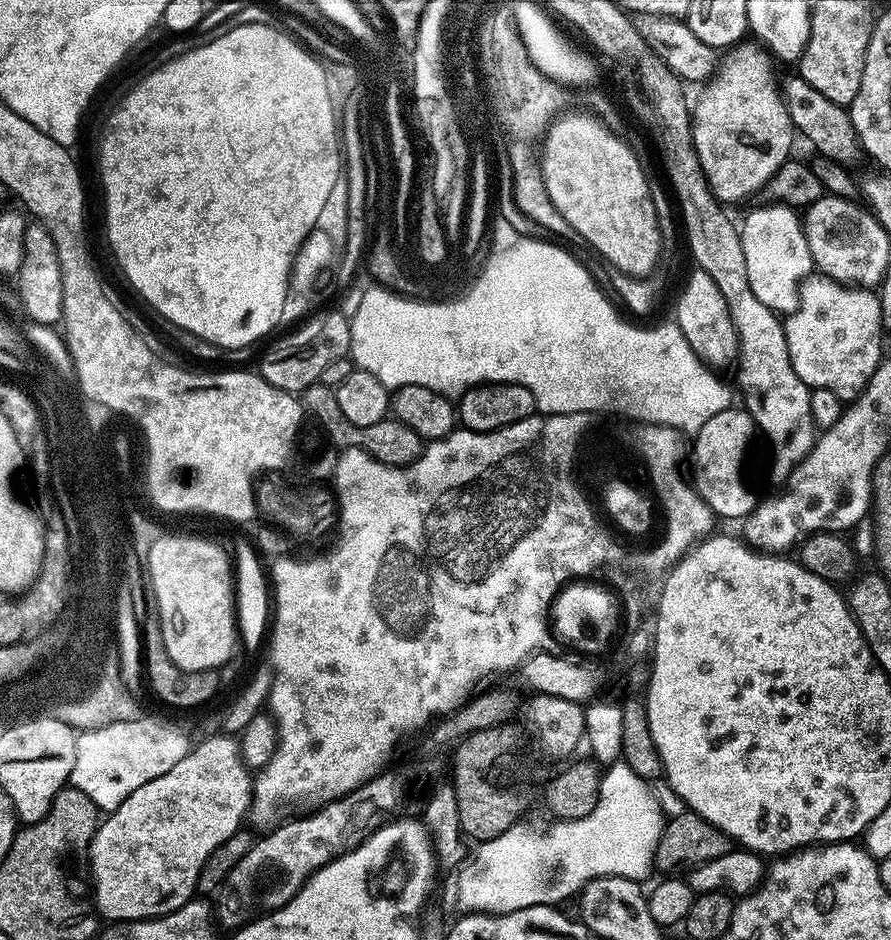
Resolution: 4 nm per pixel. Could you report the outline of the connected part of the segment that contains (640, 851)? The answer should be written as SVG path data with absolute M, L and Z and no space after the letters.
M623 762L607 765L600 777L597 805L586 817L577 820L560 820L544 834L523 828L517 822L493 840L481 843L476 857L469 859L459 869L456 880L456 900L468 914L499 914L513 912L539 904L559 905L577 895L585 884L599 876L621 876L627 880L644 882L654 872L656 847L664 833L666 817L652 793L649 781L638 778L634 770Z

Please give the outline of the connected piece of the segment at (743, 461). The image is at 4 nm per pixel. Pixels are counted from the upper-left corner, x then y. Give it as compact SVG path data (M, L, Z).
M730 406L714 418L710 418L702 426L702 430L694 433L694 440L690 448L690 472L694 477L694 487L696 492L712 508L717 517L725 516L728 520L743 521L755 510L758 503L758 495L754 489L748 485L748 451L752 448L752 439L757 439L758 429L752 420L752 415L740 406Z

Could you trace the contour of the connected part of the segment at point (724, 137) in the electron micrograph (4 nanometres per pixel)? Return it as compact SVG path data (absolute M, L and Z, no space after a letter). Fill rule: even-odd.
M741 42L729 49L728 56L719 61L714 75L703 85L704 93L694 100L691 109L692 141L700 159L702 170L708 179L716 199L744 200L761 191L768 179L790 158L794 129L784 101L781 81L776 81L776 68L773 57L767 48L759 43Z

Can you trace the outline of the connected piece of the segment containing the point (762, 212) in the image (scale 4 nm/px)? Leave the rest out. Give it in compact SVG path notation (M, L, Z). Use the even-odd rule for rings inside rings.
M787 206L764 207L768 208L754 209L745 218L744 224L739 225L742 254L746 254L746 274L750 277L750 290L754 290L754 294L762 302L762 306L766 306L771 312L777 314L787 314L793 312L800 304L800 285L813 275L812 255L810 246L806 242L801 217Z

